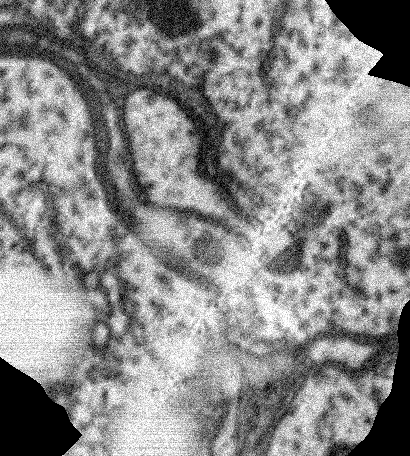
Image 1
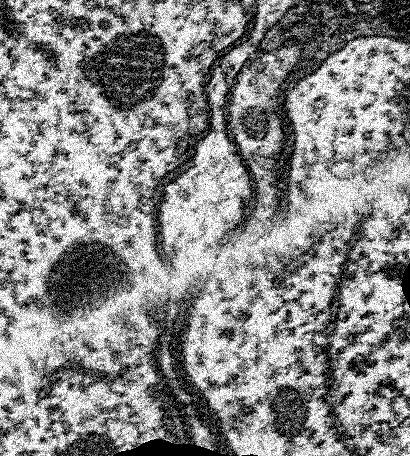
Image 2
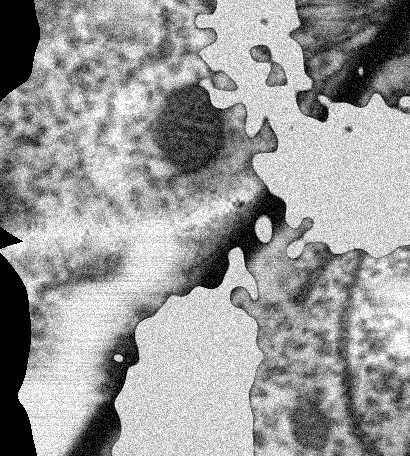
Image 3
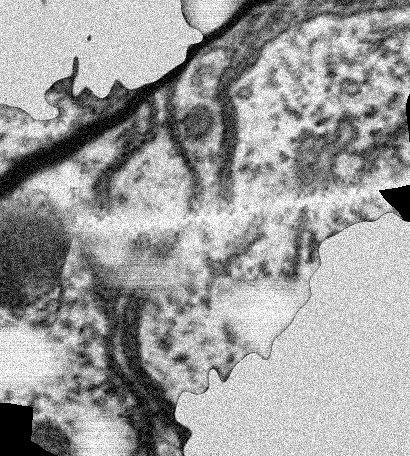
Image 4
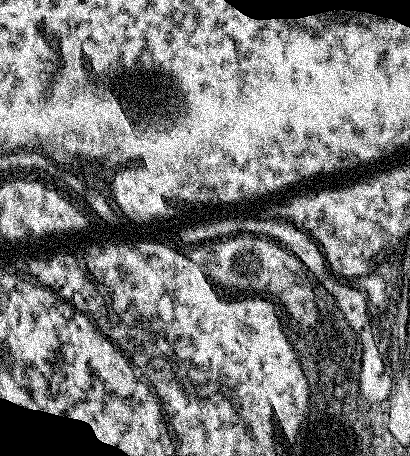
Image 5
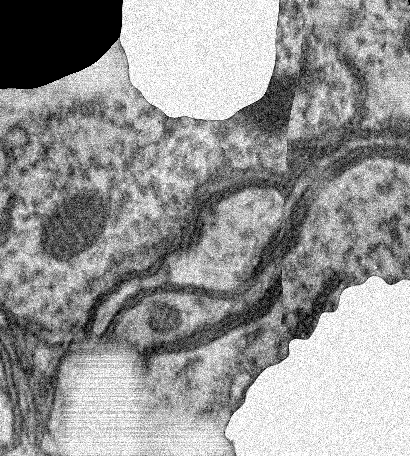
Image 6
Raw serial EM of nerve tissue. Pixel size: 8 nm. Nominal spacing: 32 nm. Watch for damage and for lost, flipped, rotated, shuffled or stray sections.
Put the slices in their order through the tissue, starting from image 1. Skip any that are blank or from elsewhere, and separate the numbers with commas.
1, 6, 3, 5, 2, 4

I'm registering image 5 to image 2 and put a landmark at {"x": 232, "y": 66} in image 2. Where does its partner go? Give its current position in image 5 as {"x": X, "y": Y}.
{"x": 306, "y": 252}

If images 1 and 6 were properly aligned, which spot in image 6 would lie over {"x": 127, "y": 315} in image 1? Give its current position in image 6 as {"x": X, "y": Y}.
{"x": 217, "y": 407}

